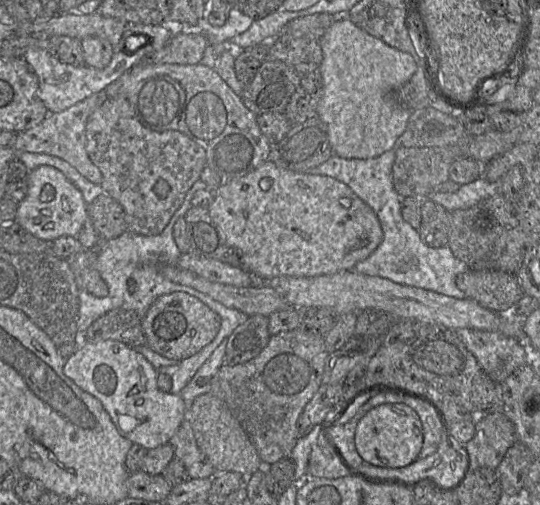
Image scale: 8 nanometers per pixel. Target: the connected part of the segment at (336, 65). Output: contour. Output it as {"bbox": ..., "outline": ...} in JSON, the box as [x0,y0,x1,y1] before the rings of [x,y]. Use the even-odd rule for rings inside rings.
{"bbox":[317,16,417,159],"outline":[[[347,16],[337,18],[319,39],[323,59],[318,71],[323,79],[323,93],[317,105],[317,116],[326,125],[334,153],[346,159],[367,159],[392,149],[405,131],[413,111],[402,108],[393,96],[417,70],[412,55],[399,51],[373,37]]]}

